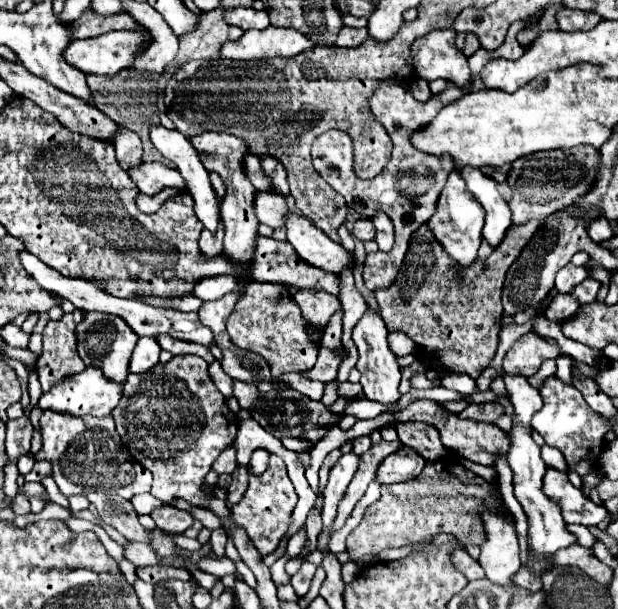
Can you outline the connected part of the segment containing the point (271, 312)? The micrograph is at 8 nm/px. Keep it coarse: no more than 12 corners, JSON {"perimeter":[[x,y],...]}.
{"perimeter":[[253,281],[229,317],[273,377],[311,369],[323,331],[283,283]]}

